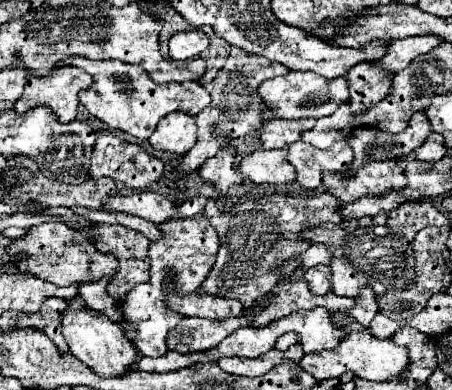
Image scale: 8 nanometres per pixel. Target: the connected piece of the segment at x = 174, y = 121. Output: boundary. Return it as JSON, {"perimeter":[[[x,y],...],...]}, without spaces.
{"perimeter":[[[168,113],[160,119],[148,143],[158,151],[184,155],[196,143],[196,119],[188,113]]]}

